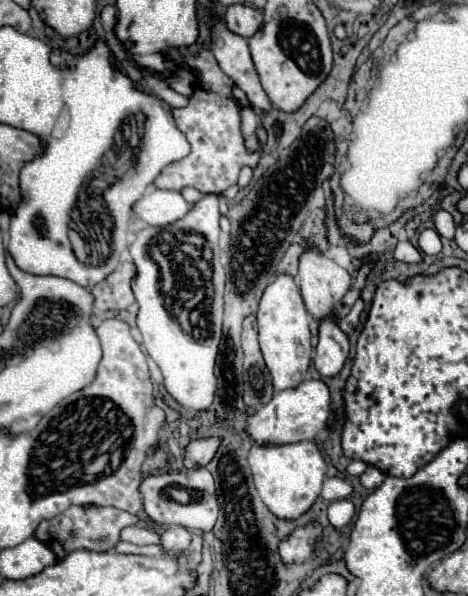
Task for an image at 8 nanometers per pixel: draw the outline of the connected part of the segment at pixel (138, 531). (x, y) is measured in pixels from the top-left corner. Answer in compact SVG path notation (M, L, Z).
M129 526L121 532L121 540L131 542L131 544L159 544L161 538L153 530L145 530L141 526Z

